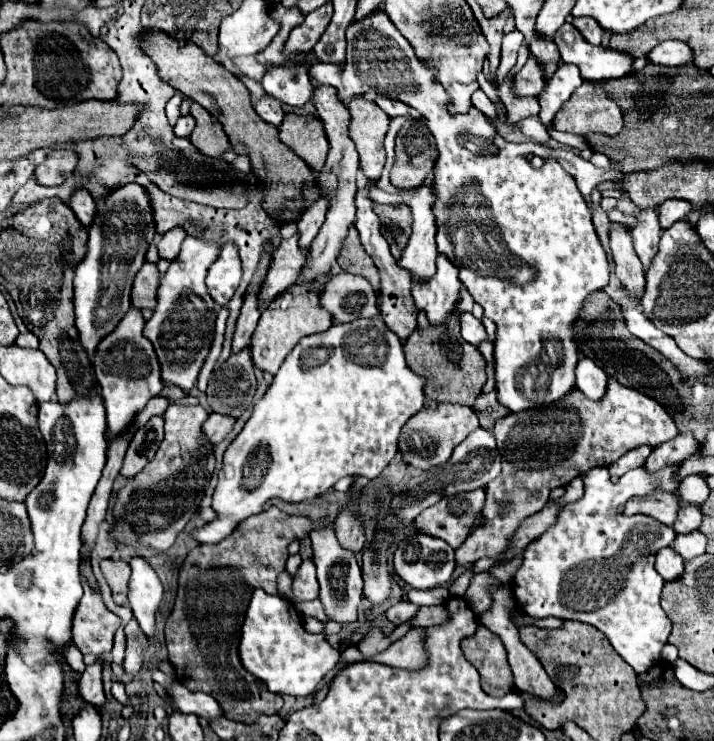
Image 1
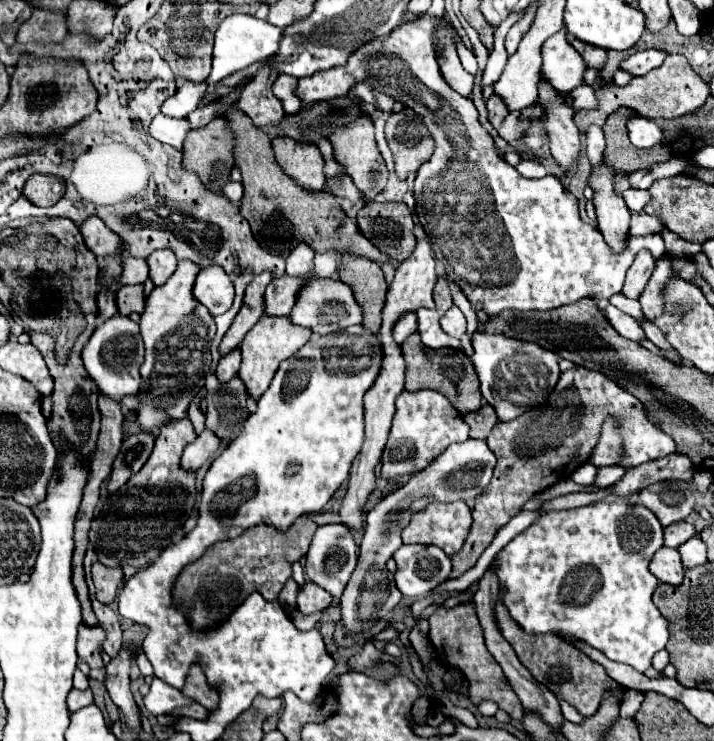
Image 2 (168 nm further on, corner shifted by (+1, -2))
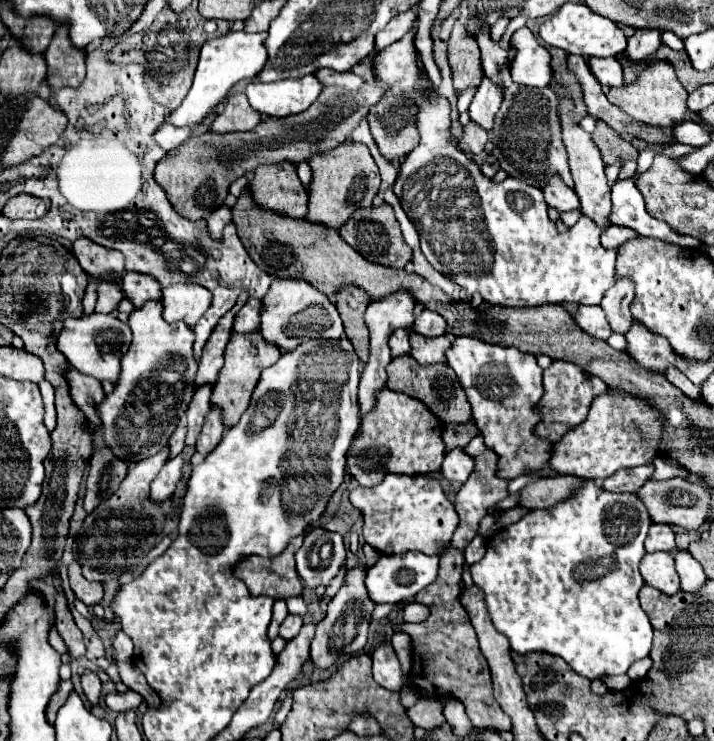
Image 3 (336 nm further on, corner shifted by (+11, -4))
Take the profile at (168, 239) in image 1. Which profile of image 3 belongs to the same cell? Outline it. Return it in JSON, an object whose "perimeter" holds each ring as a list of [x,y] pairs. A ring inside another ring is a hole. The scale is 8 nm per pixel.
{"perimeter":[[[126,272],[120,290],[124,290],[124,298],[128,298],[134,304],[134,310],[144,306],[144,302],[160,300],[162,296],[160,284],[152,276],[136,274],[136,272]]]}

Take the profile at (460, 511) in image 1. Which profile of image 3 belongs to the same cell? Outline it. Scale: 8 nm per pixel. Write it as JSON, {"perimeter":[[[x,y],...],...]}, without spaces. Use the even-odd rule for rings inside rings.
{"perimeter":[[[388,474],[378,486],[354,488],[350,502],[364,518],[364,542],[380,554],[436,554],[452,540],[452,532],[458,526],[458,514],[452,502],[446,498],[440,480],[432,476]]]}

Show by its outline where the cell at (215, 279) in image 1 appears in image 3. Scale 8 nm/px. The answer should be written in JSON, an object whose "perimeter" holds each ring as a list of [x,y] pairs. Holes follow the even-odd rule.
{"perimeter":[[[180,282],[162,290],[162,302],[166,322],[184,322],[186,326],[196,326],[202,314],[210,308],[212,294],[194,282]]]}

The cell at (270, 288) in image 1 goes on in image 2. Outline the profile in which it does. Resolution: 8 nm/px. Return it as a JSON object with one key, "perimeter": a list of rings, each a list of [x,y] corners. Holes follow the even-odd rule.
{"perimeter":[[[262,272],[254,276],[254,280],[248,284],[246,294],[244,294],[244,304],[238,316],[234,318],[234,324],[222,338],[220,354],[226,354],[232,348],[236,348],[242,342],[244,334],[260,320],[260,316],[264,314],[264,292],[266,292],[266,286],[272,282],[272,278],[274,278],[272,272]]]}

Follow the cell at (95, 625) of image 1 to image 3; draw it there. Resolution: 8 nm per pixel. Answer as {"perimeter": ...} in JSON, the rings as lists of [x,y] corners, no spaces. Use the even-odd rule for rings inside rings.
{"perimeter":[[[88,672],[84,674],[82,678],[82,690],[86,694],[86,698],[90,700],[92,706],[98,704],[98,698],[100,698],[100,688],[102,688],[102,682],[98,680],[98,676],[94,672]]]}

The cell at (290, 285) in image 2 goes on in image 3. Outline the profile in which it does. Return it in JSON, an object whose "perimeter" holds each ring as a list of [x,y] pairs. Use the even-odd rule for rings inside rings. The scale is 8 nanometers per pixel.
{"perimeter":[[[250,298],[250,300],[242,306],[242,310],[238,312],[238,316],[234,318],[232,332],[248,334],[248,332],[256,330],[258,324],[260,324],[260,300]]]}

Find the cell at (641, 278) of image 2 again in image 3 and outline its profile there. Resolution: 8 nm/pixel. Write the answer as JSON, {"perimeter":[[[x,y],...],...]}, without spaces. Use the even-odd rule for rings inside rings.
{"perimeter":[[[628,278],[618,280],[602,298],[602,310],[606,312],[608,324],[612,332],[626,334],[632,326],[632,314],[630,314],[630,302],[634,298],[634,284]]]}

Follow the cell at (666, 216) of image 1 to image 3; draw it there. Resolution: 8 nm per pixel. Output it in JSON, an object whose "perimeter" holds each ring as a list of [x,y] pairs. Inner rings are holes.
{"perimeter":[[[608,226],[608,230],[604,230],[602,236],[600,236],[600,244],[606,250],[612,250],[612,248],[620,246],[622,242],[626,242],[628,238],[636,238],[636,232],[622,228],[622,226]]]}

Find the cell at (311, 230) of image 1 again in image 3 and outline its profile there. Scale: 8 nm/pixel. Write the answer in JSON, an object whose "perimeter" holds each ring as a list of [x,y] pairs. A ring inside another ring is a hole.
{"perimeter":[[[272,280],[270,290],[262,298],[262,312],[260,312],[260,326],[262,338],[272,342],[276,348],[284,352],[294,350],[300,342],[312,338],[344,338],[344,328],[336,306],[330,302],[328,296],[320,294],[304,280]]]}

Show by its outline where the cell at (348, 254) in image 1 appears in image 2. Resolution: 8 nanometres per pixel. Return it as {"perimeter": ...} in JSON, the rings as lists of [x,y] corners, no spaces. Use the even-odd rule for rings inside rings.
{"perimeter":[[[346,256],[340,260],[340,280],[350,284],[358,304],[364,308],[364,326],[378,334],[382,326],[382,304],[386,302],[386,280],[380,264],[366,260],[364,256]]]}

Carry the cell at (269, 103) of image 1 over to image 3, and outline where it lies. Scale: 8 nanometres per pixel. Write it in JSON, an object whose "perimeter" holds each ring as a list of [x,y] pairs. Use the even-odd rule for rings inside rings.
{"perimeter":[[[234,94],[228,98],[228,104],[210,124],[210,132],[216,132],[216,134],[246,132],[246,130],[254,130],[258,122],[260,122],[260,114],[250,108],[248,98],[244,94]]]}

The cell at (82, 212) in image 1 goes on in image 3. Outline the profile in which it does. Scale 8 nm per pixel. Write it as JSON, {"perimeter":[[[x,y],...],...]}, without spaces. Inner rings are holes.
{"perimeter":[[[80,238],[74,244],[74,256],[82,270],[94,278],[120,280],[124,276],[124,256],[116,250],[108,250],[100,244],[94,244],[88,238]]]}

